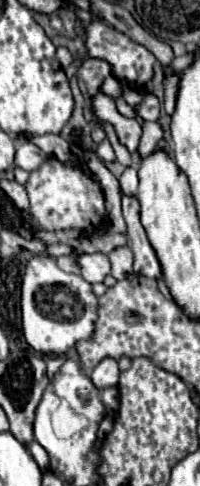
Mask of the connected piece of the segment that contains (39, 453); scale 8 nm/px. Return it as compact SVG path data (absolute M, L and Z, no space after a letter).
M32 441L30 445L28 445L28 451L32 453L32 457L36 459L36 463L38 465L42 465L42 467L46 467L46 469L50 469L50 465L48 465L48 459L46 459L46 451L36 443L36 441Z

